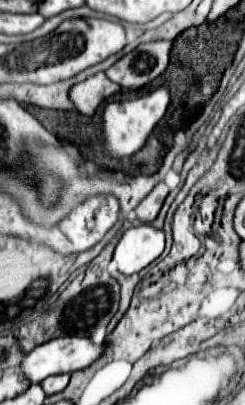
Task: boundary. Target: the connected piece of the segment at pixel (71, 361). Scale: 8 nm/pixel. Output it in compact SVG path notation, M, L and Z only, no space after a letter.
M58 337L28 353L22 371L30 383L40 383L50 375L82 371L98 361L104 351L106 343L94 343L90 337Z

